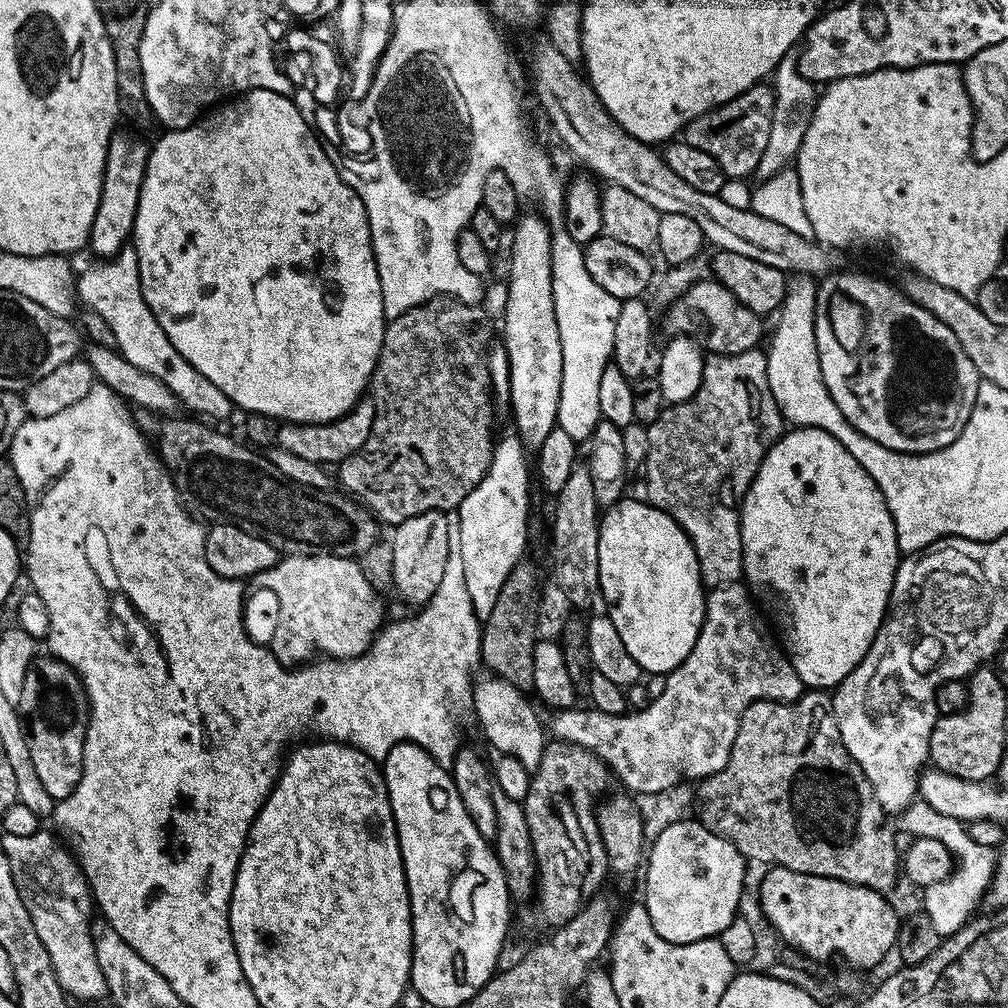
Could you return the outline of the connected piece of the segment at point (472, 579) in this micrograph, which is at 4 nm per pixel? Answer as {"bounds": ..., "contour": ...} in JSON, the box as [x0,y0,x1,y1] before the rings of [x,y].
{"bounds":[458,434,530,622],"contour":[[[509,434],[504,441],[495,445],[492,453],[492,465],[490,470],[466,494],[458,509],[460,515],[460,545],[462,546],[462,570],[466,570],[466,590],[470,590],[470,602],[474,606],[476,616],[483,622],[490,618],[494,610],[494,602],[498,602],[498,593],[502,591],[502,582],[510,578],[510,570],[514,570],[516,564],[521,563],[524,547],[528,542],[528,476],[530,480],[530,464],[524,461],[526,449],[515,435]]]}

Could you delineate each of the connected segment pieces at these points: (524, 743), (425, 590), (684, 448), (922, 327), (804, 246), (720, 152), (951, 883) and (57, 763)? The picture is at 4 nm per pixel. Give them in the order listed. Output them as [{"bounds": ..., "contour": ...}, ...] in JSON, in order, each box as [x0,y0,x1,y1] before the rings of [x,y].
[{"bounds":[472,674,546,770],"contour":[[[491,674],[475,681],[472,689],[472,708],[480,719],[480,728],[484,736],[497,749],[497,753],[513,756],[522,762],[522,766],[529,770],[542,762],[542,754],[546,743],[546,728],[540,725],[540,716],[532,709],[532,704],[527,700],[525,693],[506,682],[502,678]]]},{"bounds":[392,512,453,606],"contour":[[[427,512],[414,518],[406,518],[406,522],[395,525],[392,532],[392,584],[396,592],[408,604],[423,606],[438,590],[442,582],[442,573],[446,571],[446,558],[450,554],[450,534],[453,529],[448,525],[449,517],[443,512]]]},{"bounds":[642,350,786,586],"contour":[[[760,350],[743,352],[742,354],[730,354],[729,356],[709,355],[704,362],[702,382],[695,394],[681,404],[668,404],[662,410],[662,414],[658,414],[658,418],[653,424],[647,425],[648,433],[650,434],[650,450],[646,454],[642,465],[644,488],[648,491],[648,496],[646,495],[647,503],[653,504],[655,508],[662,510],[666,514],[670,514],[670,518],[674,518],[674,522],[678,522],[682,526],[682,530],[690,538],[690,542],[694,546],[694,554],[698,558],[698,566],[700,567],[700,579],[704,581],[705,585],[719,586],[741,579],[744,570],[744,547],[740,537],[740,508],[738,505],[743,501],[748,489],[752,487],[752,480],[760,469],[760,463],[763,462],[764,455],[780,439],[785,428],[786,421],[780,415],[780,408],[774,402],[774,394],[770,390],[768,357]]]},{"bounds":[816,272,982,454],"contour":[[[835,272],[825,275],[819,281],[816,289],[816,349],[822,378],[826,382],[826,390],[830,390],[830,398],[834,398],[838,410],[842,410],[842,414],[848,419],[850,426],[854,426],[863,436],[890,450],[919,454],[936,452],[939,448],[950,446],[950,442],[954,442],[954,438],[958,438],[958,434],[962,434],[962,430],[974,410],[978,386],[982,379],[974,362],[970,362],[966,358],[966,350],[962,350],[954,330],[950,330],[950,326],[946,326],[937,316],[930,314],[930,310],[914,303],[901,289],[899,292],[894,285],[887,284],[884,280],[875,280],[874,277],[867,276],[864,272]]]},{"bounds":[528,38,833,278],"contour":[[[546,38],[534,41],[528,52],[528,72],[532,75],[532,88],[541,110],[548,115],[557,138],[568,147],[569,154],[578,163],[585,164],[593,172],[589,172],[593,177],[623,186],[662,214],[682,214],[691,218],[698,230],[702,230],[705,241],[713,244],[713,249],[733,251],[742,258],[774,266],[785,274],[807,274],[816,278],[833,267],[833,253],[815,239],[802,238],[800,234],[794,234],[794,230],[786,230],[786,226],[770,222],[770,218],[762,218],[762,214],[753,212],[751,207],[738,209],[730,206],[719,194],[702,194],[702,190],[694,190],[694,186],[678,178],[653,145],[643,144],[626,134],[626,130],[614,122],[596,97],[592,85],[578,68],[576,73],[576,68],[577,65],[562,58]]]},{"bounds":[683,82,776,180],"contour":[[[764,82],[755,84],[730,102],[711,108],[706,114],[691,120],[683,130],[683,143],[706,150],[706,154],[722,166],[725,177],[733,180],[751,177],[758,162],[762,162],[762,153],[770,142],[770,126],[774,122],[776,93],[766,85]]]},{"bounds":[899,798,998,938],"contour":[[[919,798],[912,801],[909,808],[899,813],[899,831],[909,832],[909,837],[925,836],[942,841],[952,852],[956,861],[954,870],[942,882],[923,889],[924,904],[922,910],[934,922],[934,930],[938,930],[941,938],[953,936],[959,928],[963,928],[969,920],[973,919],[975,910],[985,899],[988,887],[992,884],[992,875],[996,872],[998,859],[997,849],[987,848],[979,844],[970,833],[967,832],[965,821],[958,818],[950,818],[946,814],[938,814],[934,806]]]},{"bounds":[18,654,90,800],"contour":[[[51,654],[37,655],[28,669],[26,682],[22,682],[18,711],[38,779],[52,800],[64,800],[76,789],[82,778],[84,739],[90,715],[88,696],[76,669]]]}]

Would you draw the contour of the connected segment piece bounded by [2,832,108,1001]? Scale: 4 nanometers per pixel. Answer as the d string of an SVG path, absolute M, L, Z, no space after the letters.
M28 832L25 836L8 836L2 840L6 858L10 862L10 874L14 874L14 886L18 886L18 898L22 898L22 906L26 906L30 914L30 922L34 922L34 930L38 930L38 938L42 938L46 954L50 954L50 962L54 966L54 974L62 990L73 1001L105 999L108 990L106 978L102 970L98 970L96 947L92 941L92 890L88 887L88 880L84 877L84 871L80 869L77 857L63 843L61 844L48 832Z

